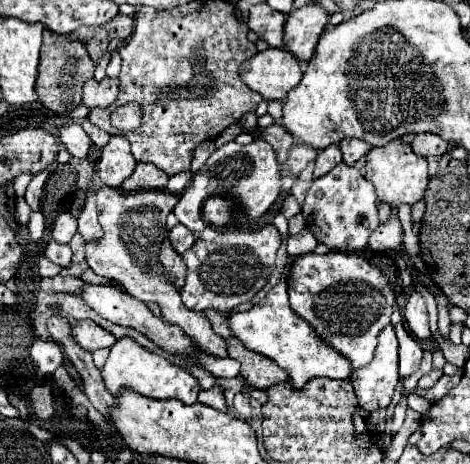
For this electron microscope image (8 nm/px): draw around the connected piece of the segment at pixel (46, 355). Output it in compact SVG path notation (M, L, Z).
M34 341L34 345L32 345L32 361L40 369L46 369L46 373L52 373L62 365L64 355L62 355L62 349L60 349L60 345L56 341Z

